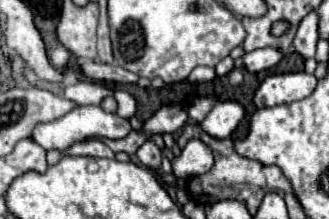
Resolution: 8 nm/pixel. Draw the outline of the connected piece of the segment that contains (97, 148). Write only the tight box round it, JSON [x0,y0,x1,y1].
[67,139,115,159]

